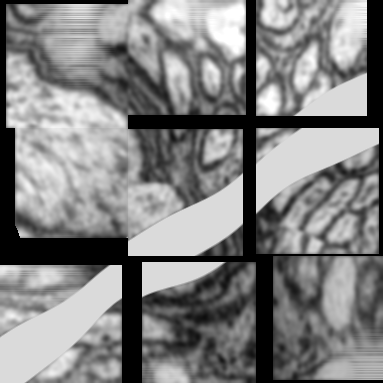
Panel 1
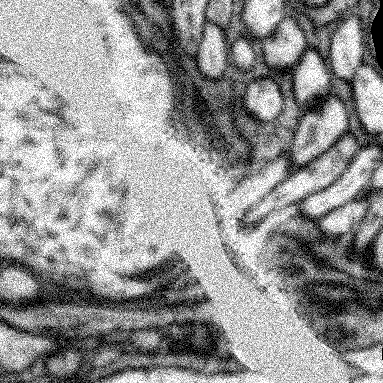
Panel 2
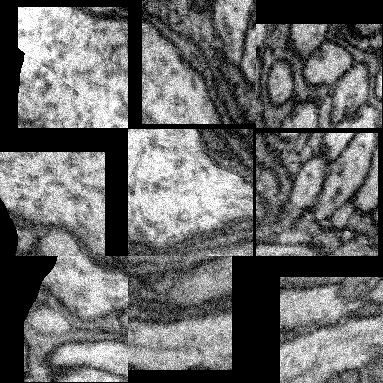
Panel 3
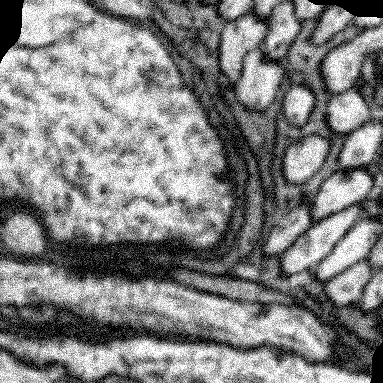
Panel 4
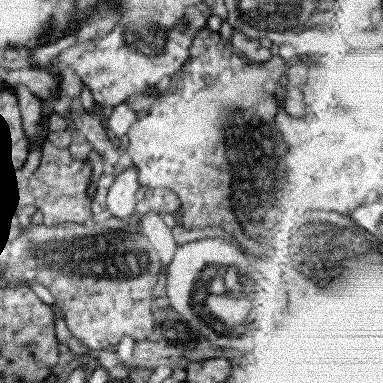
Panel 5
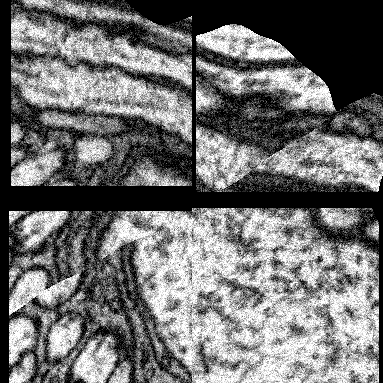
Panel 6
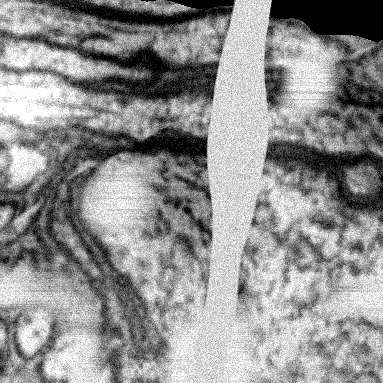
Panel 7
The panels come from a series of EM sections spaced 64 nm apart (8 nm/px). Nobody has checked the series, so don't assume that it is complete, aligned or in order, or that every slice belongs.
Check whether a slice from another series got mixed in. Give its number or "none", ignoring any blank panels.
5

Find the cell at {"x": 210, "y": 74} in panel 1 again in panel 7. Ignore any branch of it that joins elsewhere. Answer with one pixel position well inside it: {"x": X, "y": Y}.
{"x": 32, "y": 329}

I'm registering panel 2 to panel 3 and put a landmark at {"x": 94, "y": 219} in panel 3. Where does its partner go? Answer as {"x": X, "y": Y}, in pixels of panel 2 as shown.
{"x": 56, "y": 252}

